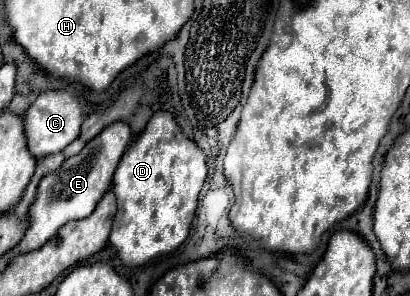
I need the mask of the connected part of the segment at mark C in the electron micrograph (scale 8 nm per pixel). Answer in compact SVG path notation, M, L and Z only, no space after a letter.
M48 90L48 92L38 94L36 100L24 112L24 134L26 134L30 154L40 160L50 154L62 152L70 142L78 138L82 120L84 120L82 110L72 94L64 90Z

